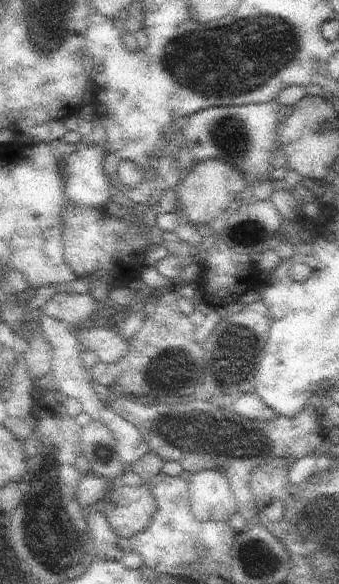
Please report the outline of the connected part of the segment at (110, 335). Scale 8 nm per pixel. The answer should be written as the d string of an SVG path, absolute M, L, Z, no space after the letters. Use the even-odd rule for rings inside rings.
M88 323L88 325L76 327L74 333L80 343L80 349L94 351L94 355L102 363L114 363L114 361L122 359L128 351L128 341L122 339L120 329L90 327L90 323Z

